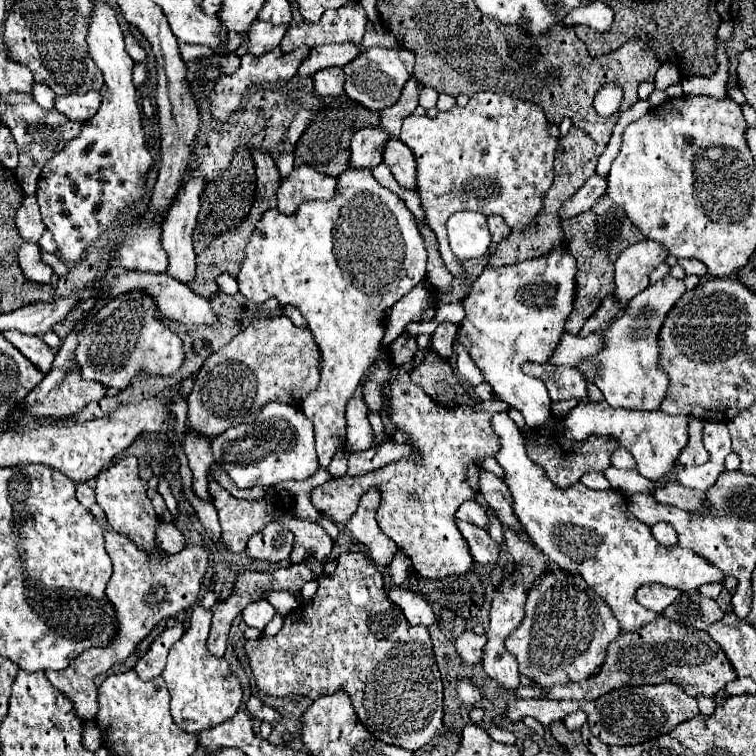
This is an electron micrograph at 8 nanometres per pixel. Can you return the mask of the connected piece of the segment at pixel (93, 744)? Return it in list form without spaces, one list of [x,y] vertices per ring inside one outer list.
[[[93,721],[85,723],[85,727],[83,727],[83,745],[85,745],[85,749],[89,749],[89,751],[97,751],[97,749],[103,745],[103,741],[101,741],[101,731],[97,729],[97,725],[95,725]]]

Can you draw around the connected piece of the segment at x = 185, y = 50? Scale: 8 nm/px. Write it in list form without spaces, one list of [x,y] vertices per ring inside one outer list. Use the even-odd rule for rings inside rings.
[[[179,43],[179,51],[183,61],[197,61],[199,57],[209,55],[209,47],[205,45],[189,45],[189,43]]]

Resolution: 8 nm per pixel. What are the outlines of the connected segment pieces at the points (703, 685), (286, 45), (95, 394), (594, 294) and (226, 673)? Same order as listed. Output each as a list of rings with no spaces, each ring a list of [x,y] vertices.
[[[657,615],[653,621],[643,625],[639,631],[621,631],[611,643],[605,653],[605,661],[597,675],[569,685],[553,685],[553,687],[537,687],[533,685],[519,685],[513,695],[521,699],[571,699],[571,701],[593,701],[601,695],[621,689],[627,685],[651,685],[651,683],[665,683],[671,681],[679,685],[689,697],[715,697],[719,689],[723,689],[729,681],[733,681],[737,673],[729,665],[725,651],[717,645],[707,631],[695,631],[679,627],[677,623],[669,621],[663,615]]]
[[[349,3],[341,9],[325,11],[317,23],[293,25],[285,31],[281,49],[285,53],[301,45],[323,45],[323,43],[361,43],[367,31],[367,15],[361,3]]]
[[[85,317],[85,321],[77,323],[75,331],[63,339],[63,345],[59,349],[59,353],[55,355],[55,361],[53,361],[53,367],[51,371],[45,375],[45,379],[19,403],[19,409],[25,411],[27,415],[31,417],[39,417],[39,419],[63,419],[63,417],[69,417],[69,415],[75,415],[79,413],[81,409],[85,409],[89,403],[93,401],[101,401],[105,397],[105,391],[107,387],[101,385],[101,383],[95,383],[95,381],[85,381],[81,379],[79,375],[79,365],[75,365],[73,361],[73,351],[77,347],[77,331],[81,331],[81,327],[89,321],[89,317]]]
[[[601,195],[597,199],[597,203],[573,217],[573,219],[565,219],[561,223],[563,233],[565,233],[565,247],[569,249],[569,253],[577,259],[577,297],[573,303],[573,313],[567,319],[567,333],[579,335],[583,323],[597,311],[597,307],[601,305],[601,301],[613,293],[613,271],[615,271],[615,259],[619,257],[619,253],[623,249],[627,249],[633,243],[643,241],[643,233],[627,219],[625,211],[615,205],[613,201],[609,201],[607,195]]]
[[[196,605],[191,613],[191,625],[183,637],[171,647],[163,679],[171,693],[171,715],[175,723],[187,733],[199,733],[211,729],[225,719],[233,717],[243,699],[243,685],[233,673],[225,657],[213,657],[207,651],[212,614],[210,610]]]

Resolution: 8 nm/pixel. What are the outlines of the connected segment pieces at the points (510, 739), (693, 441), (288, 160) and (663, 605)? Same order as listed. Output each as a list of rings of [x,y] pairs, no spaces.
[[[491,726],[486,731],[489,736],[497,742],[508,745],[513,745],[516,743],[515,735],[508,730],[504,730],[496,726]]]
[[[689,417],[689,445],[679,455],[681,465],[703,465],[709,459],[709,453],[703,447],[703,424],[701,419]]]
[[[279,153],[279,157],[275,159],[275,165],[277,165],[281,177],[287,177],[293,169],[293,153]]]
[[[659,583],[643,585],[643,587],[637,589],[637,593],[635,593],[637,603],[643,605],[645,609],[653,611],[653,613],[663,613],[663,611],[675,601],[677,595],[679,595],[677,589],[669,589],[669,587],[659,585]]]

